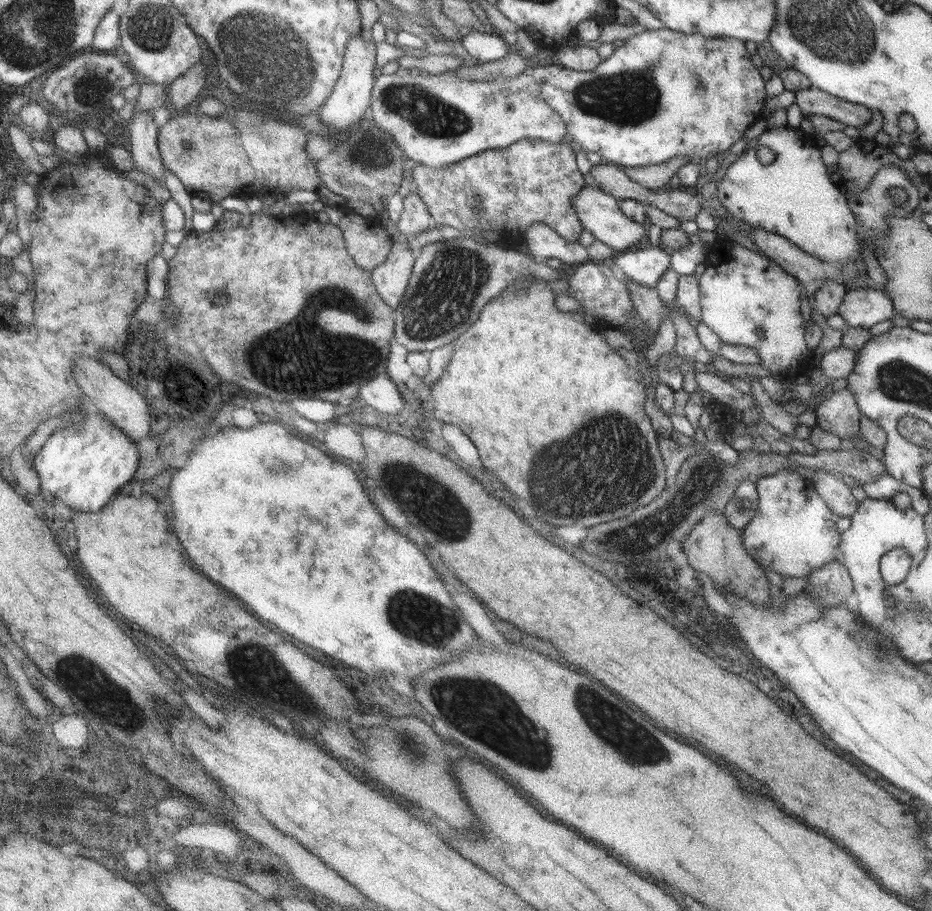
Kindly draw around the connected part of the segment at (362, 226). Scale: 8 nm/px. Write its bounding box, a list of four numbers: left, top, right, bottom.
[321,206,395,272]

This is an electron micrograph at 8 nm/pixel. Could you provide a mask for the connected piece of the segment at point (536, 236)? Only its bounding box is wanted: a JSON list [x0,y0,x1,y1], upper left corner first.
[524,224,589,265]

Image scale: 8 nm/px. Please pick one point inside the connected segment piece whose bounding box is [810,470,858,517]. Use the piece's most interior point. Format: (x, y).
(837, 496)

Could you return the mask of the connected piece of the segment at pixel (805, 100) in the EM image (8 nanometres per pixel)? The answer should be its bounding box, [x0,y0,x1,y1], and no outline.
[793,86,872,129]

